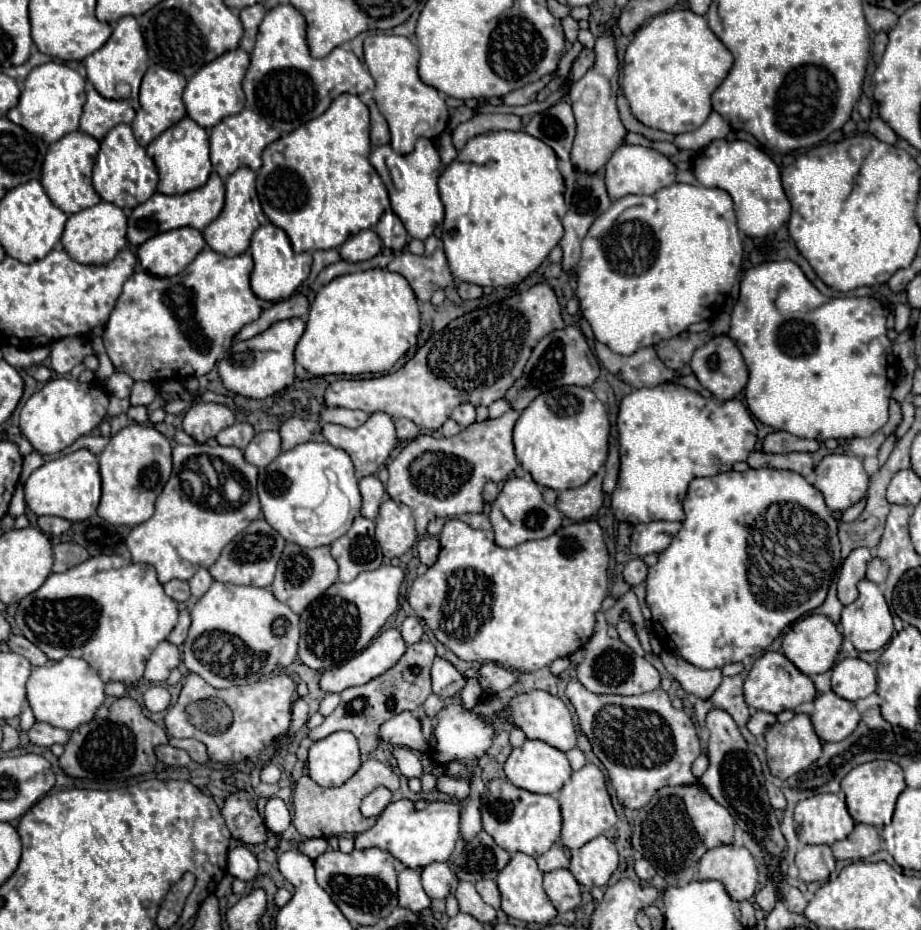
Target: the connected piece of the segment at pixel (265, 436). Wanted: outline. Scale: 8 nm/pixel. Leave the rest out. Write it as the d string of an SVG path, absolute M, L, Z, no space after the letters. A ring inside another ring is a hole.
M259 432L245 448L245 460L257 468L265 468L281 454L281 436L279 432Z

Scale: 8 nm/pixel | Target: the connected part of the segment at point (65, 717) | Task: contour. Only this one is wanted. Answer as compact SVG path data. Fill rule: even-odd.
M69 656L61 660L49 660L47 664L33 668L27 680L27 700L33 708L35 718L67 732L73 732L95 720L97 708L101 708L105 702L103 690L105 684L97 676L97 670L91 668L85 660Z

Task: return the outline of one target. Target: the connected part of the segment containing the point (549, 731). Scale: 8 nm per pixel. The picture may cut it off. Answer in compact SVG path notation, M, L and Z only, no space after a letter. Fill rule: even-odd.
M535 690L535 692L519 694L519 696L511 698L509 706L505 710L501 710L497 716L501 716L501 720L507 720L509 724L521 728L525 732L525 736L531 740L543 740L561 752L575 748L577 734L575 734L575 726L573 726L567 706L561 702L561 698L557 698L545 690Z

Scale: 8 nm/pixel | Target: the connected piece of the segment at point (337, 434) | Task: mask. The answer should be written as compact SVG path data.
M383 412L371 414L369 420L365 424L361 424L361 428L345 428L345 426L339 426L339 424L323 424L323 434L325 434L329 444L345 450L351 456L351 460L355 464L355 476L357 478L365 478L365 476L375 474L377 468L385 464L385 460L389 458L389 454L393 452L393 448L397 444L393 418L389 414L383 414Z

